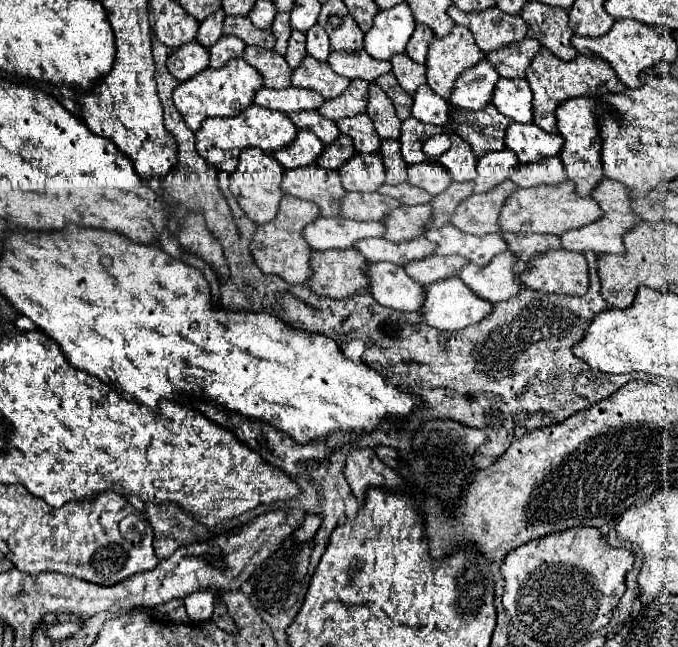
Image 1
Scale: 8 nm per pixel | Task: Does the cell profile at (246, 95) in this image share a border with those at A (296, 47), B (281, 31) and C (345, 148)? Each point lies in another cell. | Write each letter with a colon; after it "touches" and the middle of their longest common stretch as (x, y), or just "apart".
A: apart
B: apart
C: apart

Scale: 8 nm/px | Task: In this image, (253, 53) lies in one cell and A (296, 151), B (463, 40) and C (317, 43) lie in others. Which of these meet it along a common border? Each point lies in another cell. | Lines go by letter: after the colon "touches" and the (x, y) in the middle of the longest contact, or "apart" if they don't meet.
A: apart
B: apart
C: apart

